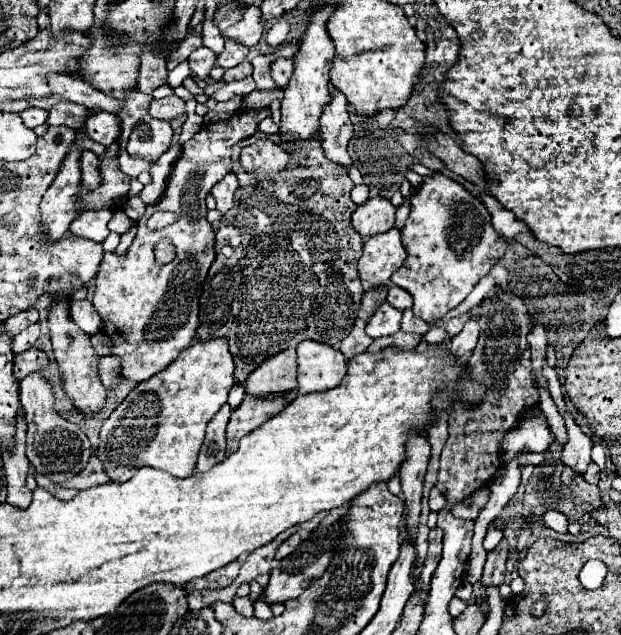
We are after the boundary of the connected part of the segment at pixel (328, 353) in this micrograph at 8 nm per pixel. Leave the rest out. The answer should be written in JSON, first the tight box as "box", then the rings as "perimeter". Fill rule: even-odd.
{"box":[298,340,346,394],"perimeter":[[[314,340],[298,346],[298,394],[332,390],[344,376],[346,360],[332,346]]]}

